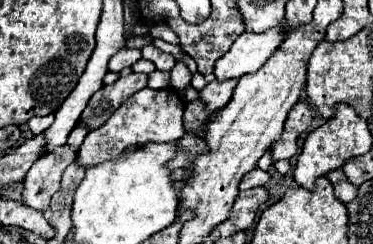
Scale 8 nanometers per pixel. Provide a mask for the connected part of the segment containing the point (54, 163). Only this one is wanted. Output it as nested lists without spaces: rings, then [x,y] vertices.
[[[67,144],[61,148],[55,148],[53,152],[43,154],[29,168],[25,176],[25,190],[23,190],[25,204],[35,210],[45,210],[51,202],[51,196],[59,190],[59,182],[65,168],[75,158],[77,158],[77,150],[69,148]]]

